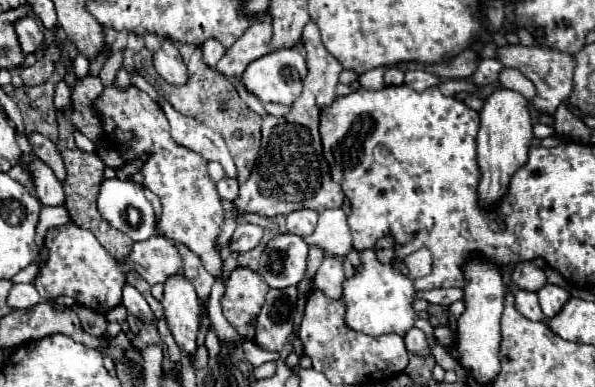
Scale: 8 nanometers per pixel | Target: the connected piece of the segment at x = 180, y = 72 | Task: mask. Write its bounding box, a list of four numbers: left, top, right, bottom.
[153,40,187,84]

